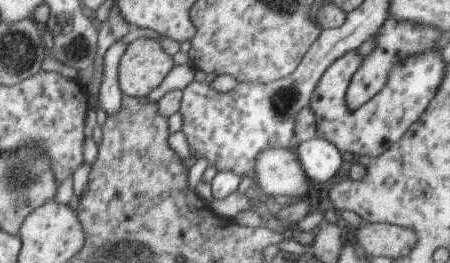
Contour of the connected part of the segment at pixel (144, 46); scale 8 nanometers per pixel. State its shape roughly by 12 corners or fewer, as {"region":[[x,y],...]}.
{"region":[[156,40],[128,43],[118,65],[126,96],[148,97],[172,68]]}

